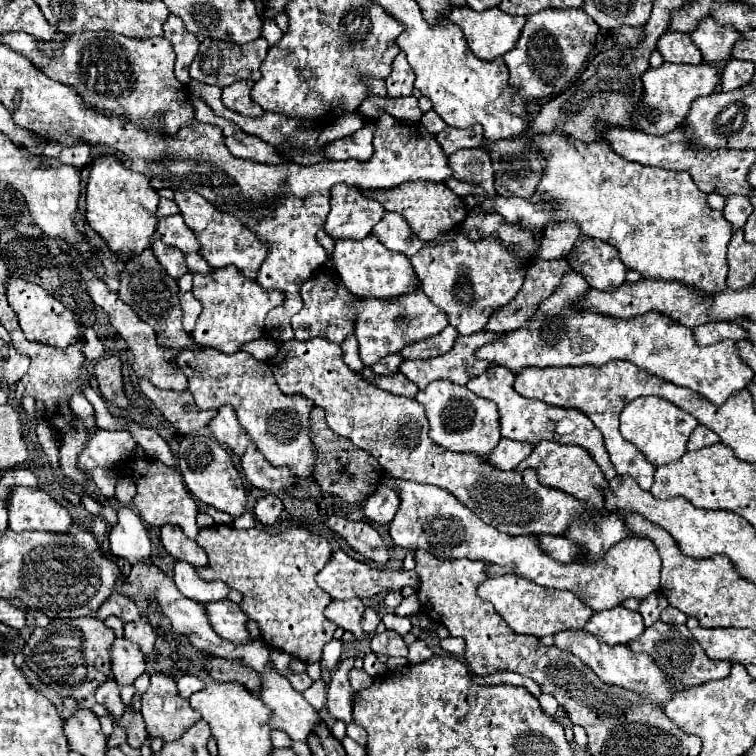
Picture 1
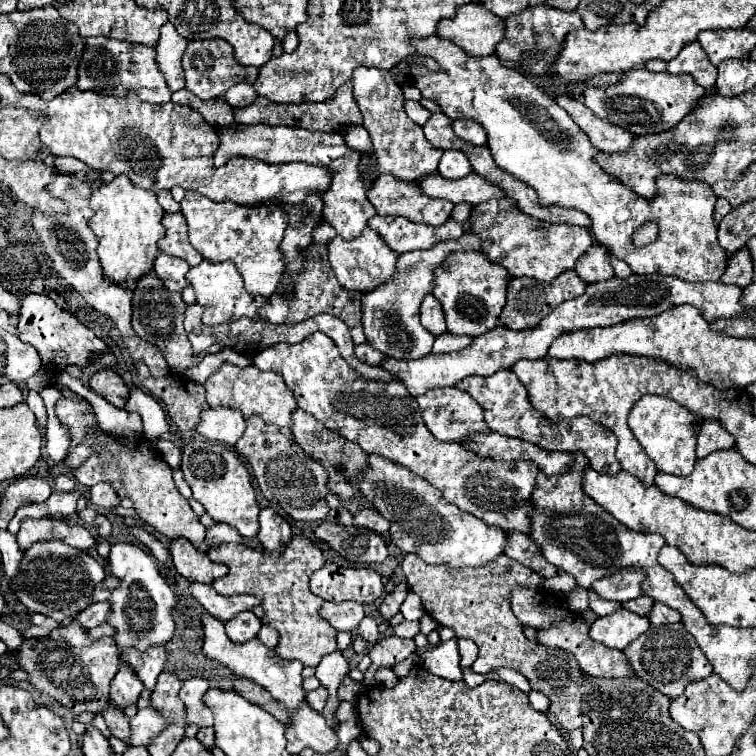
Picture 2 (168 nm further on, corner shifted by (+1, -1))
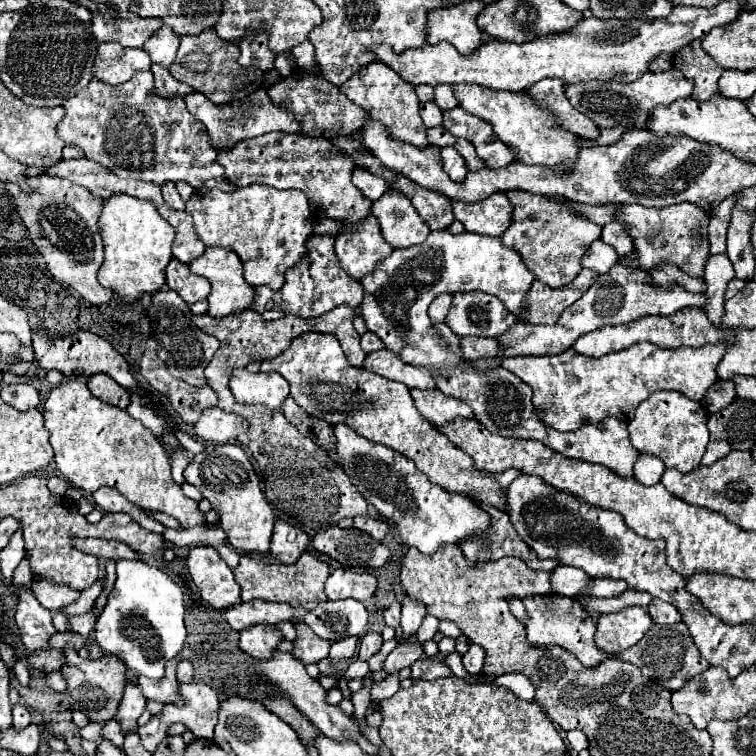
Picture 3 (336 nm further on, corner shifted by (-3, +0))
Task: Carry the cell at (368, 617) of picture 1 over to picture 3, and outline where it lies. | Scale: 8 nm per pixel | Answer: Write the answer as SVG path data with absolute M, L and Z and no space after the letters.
M369 631L361 637L359 641L359 659L367 661L373 653L377 653L383 645L383 639L381 639L381 633L375 633L375 631Z

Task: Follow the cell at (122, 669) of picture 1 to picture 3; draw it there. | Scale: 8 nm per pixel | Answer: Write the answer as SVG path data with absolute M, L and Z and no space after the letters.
M125 681L125 693L123 693L123 699L121 699L117 715L115 715L123 733L137 729L137 717L143 713L145 703L147 703L147 699L141 693L139 685L135 685L131 681Z

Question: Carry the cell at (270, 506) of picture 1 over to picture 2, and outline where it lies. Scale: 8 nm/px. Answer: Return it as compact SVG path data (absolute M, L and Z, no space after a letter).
M271 508L261 510L259 514L259 542L267 552L279 552L283 550L283 546L293 538L291 532L291 524L287 520L283 520L279 514L275 514Z

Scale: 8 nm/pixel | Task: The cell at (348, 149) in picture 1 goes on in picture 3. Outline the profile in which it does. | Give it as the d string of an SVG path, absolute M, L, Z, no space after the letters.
M275 131L263 137L237 141L231 149L221 149L217 153L217 161L225 167L225 177L231 183L239 187L261 183L275 189L301 189L309 199L313 215L331 217L343 225L365 221L373 205L373 201L361 195L351 183L351 159L343 155L343 151L331 143L331 139L325 137Z

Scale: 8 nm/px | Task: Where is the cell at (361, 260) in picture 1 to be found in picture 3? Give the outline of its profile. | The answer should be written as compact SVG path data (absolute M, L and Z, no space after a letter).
M369 215L359 225L345 225L335 237L335 253L341 269L357 281L369 275L381 259L391 255L391 251L393 247L385 243L379 223L373 215Z

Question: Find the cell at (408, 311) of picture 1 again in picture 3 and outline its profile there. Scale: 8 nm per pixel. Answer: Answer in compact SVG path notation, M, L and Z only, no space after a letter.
M449 293L435 297L433 303L429 305L429 319L435 321L435 323L445 321L447 311L449 311L449 305L451 305L451 295L449 295Z

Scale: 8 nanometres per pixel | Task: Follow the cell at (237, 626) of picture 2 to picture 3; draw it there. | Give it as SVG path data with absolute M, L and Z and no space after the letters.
M251 625L239 633L239 647L255 659L269 659L283 633L275 625Z

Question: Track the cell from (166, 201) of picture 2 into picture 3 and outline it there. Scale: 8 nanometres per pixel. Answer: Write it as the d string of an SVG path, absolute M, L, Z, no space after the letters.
M163 183L161 185L161 191L163 191L163 199L165 199L165 203L171 207L171 209L185 209L185 203L183 203L183 199L179 197L179 193L177 193L177 189L175 189L175 183Z

